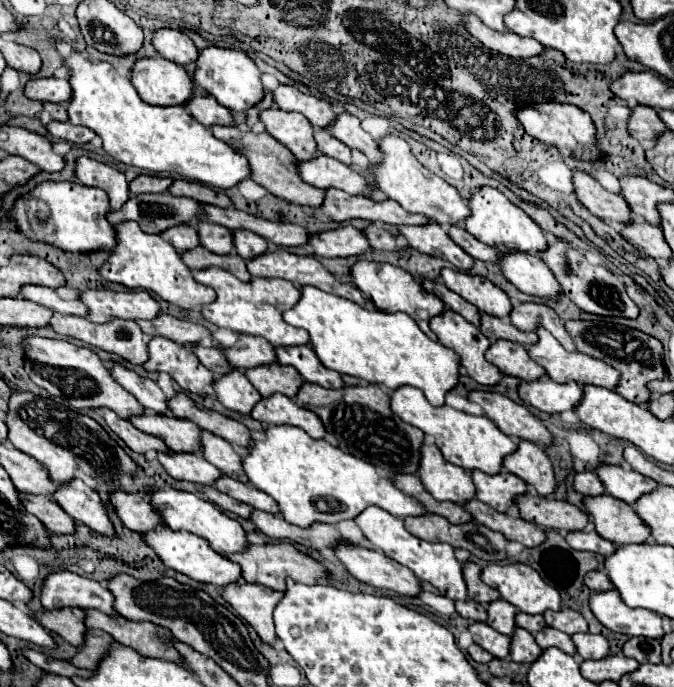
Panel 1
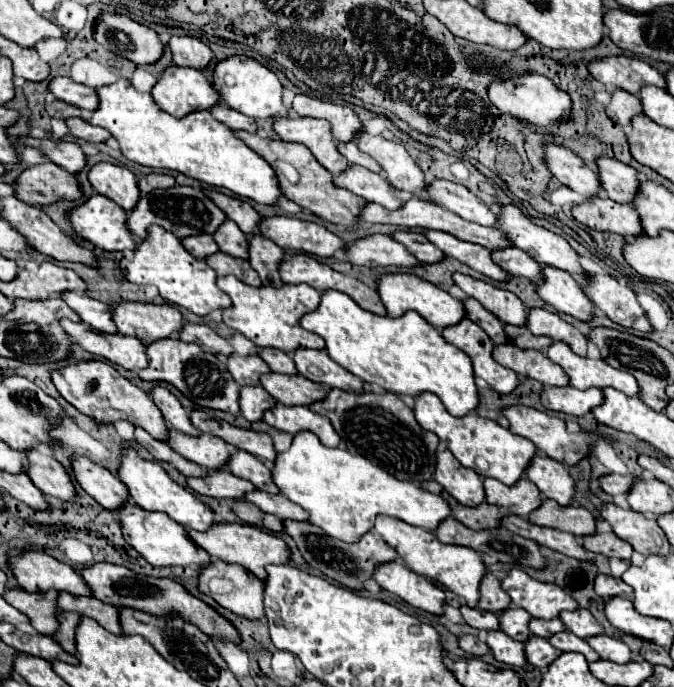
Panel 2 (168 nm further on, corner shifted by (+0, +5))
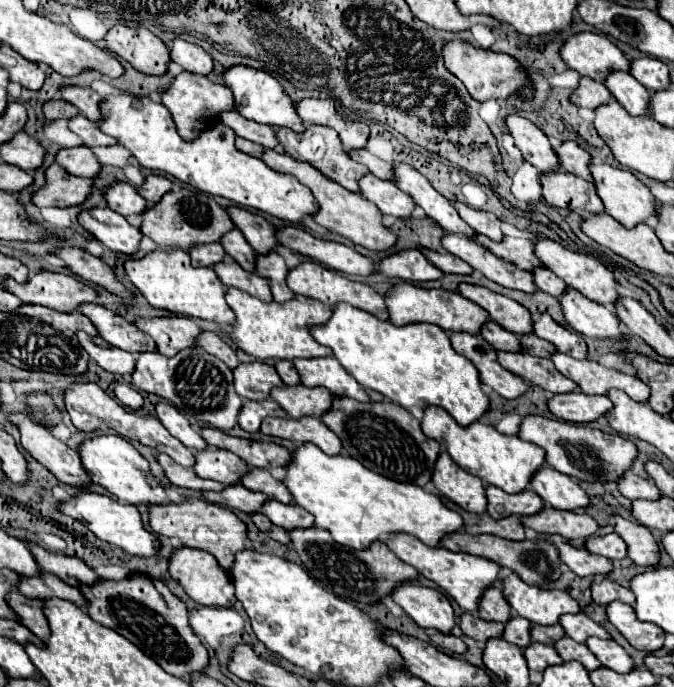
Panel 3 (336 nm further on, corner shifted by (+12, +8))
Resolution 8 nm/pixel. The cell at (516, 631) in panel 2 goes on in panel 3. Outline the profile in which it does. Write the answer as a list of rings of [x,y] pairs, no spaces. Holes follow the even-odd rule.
[[[514,616],[514,618],[508,622],[502,638],[504,638],[506,642],[510,642],[510,644],[516,644],[516,646],[520,646],[520,648],[526,648],[526,646],[530,646],[530,642],[532,642],[532,638],[530,638],[530,628],[532,628],[532,622],[530,622],[530,620],[522,620],[520,616]]]

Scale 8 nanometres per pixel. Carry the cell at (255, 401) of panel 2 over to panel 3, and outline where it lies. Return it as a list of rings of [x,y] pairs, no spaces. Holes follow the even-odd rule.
[[[246,400],[244,402],[244,408],[240,410],[240,416],[238,416],[238,424],[242,430],[246,432],[260,432],[260,424],[266,416],[278,416],[278,418],[284,418],[288,416],[274,400],[264,400],[264,404],[260,402],[252,402],[252,400]]]

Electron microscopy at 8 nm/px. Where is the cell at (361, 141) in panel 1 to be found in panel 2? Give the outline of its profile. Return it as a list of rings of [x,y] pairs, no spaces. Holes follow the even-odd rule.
[[[358,131],[356,145],[360,147],[360,151],[368,153],[372,159],[378,161],[386,179],[392,185],[396,185],[420,199],[428,199],[422,191],[426,185],[424,173],[412,161],[412,157],[408,155],[408,151],[404,149],[404,145],[400,141],[388,141],[384,137],[372,137],[366,131]]]

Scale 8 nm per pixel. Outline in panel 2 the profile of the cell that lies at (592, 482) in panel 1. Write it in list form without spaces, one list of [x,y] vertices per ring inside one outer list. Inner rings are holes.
[[[610,473],[610,475],[602,475],[602,477],[598,479],[600,489],[602,489],[604,493],[608,493],[608,495],[626,493],[626,491],[630,489],[632,481],[634,481],[632,475],[614,475],[614,473]]]

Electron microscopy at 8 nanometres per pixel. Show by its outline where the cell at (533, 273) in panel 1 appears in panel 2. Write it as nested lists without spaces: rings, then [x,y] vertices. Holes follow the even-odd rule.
[[[542,265],[542,281],[536,281],[536,293],[558,313],[568,313],[582,321],[588,321],[594,313],[594,305],[580,291],[580,285],[558,267]]]

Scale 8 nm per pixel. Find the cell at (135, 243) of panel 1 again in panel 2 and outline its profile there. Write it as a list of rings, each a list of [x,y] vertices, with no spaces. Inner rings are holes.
[[[150,227],[146,239],[136,245],[134,255],[120,261],[120,269],[130,283],[156,285],[166,301],[184,307],[194,315],[202,317],[212,309],[230,307],[228,295],[216,287],[216,273],[202,259],[192,257],[182,247],[180,239],[176,239],[170,231],[164,231],[164,227]]]

